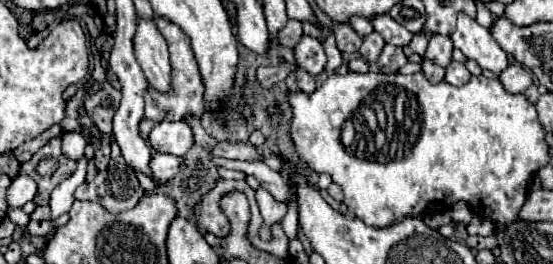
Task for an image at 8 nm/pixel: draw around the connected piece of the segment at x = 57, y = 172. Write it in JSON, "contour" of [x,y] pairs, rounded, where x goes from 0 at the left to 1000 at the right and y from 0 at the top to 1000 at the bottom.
{"contour":[[[96,519],[81,557],[74,557],[49,617],[38,625],[34,663],[49,663],[67,693],[63,777],[89,777],[92,723],[118,686],[139,617],[110,580],[110,519]]]}

